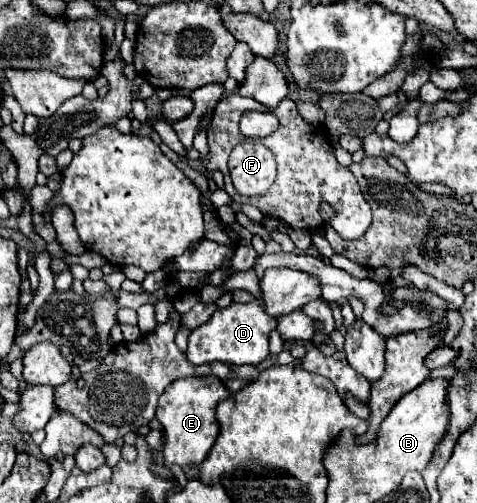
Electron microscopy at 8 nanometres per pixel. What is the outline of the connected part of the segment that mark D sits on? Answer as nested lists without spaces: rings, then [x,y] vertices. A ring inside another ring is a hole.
[[[259,299],[251,303],[233,303],[225,309],[217,309],[207,323],[191,331],[187,359],[193,365],[205,365],[213,361],[229,365],[259,365],[269,355],[269,333],[277,327],[277,317],[267,315],[259,307]]]

